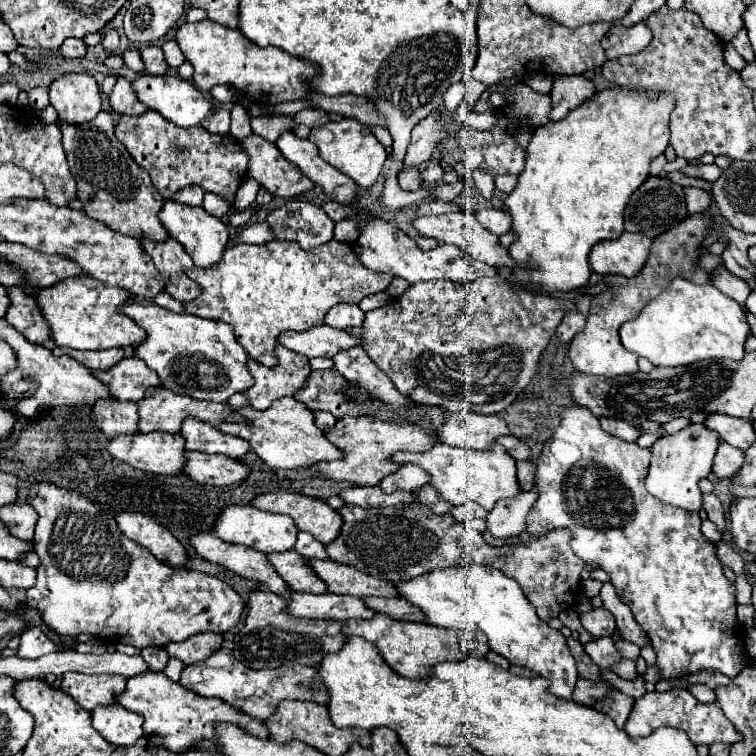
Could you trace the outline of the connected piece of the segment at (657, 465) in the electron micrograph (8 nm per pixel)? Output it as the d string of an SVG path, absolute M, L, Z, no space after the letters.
M690 424L688 428L660 438L652 446L652 462L646 476L646 490L664 504L686 506L688 511L700 512L702 492L698 480L712 472L712 462L718 448L718 434L708 430L704 424Z

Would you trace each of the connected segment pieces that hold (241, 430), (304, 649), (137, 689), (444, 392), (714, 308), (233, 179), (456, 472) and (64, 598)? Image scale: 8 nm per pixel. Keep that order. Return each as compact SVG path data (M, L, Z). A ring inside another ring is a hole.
M280 398L272 402L270 408L258 412L250 406L238 408L238 412L246 418L246 422L232 422L232 424L218 424L224 434L240 436L250 442L250 448L272 468L300 468L312 466L322 460L338 460L342 452L324 438L322 430L314 424L314 414L296 398Z
M256 590L256 592L250 592L248 614L242 630L234 638L232 654L236 660L256 670L294 666L294 664L318 666L322 656L330 652L338 652L344 646L346 636L342 634L342 626L344 624L336 620L296 618L286 612L286 602L278 594ZM298 634L304 634L304 636L298 636Z
M146 672L140 676L132 676L126 680L126 690L116 696L124 708L140 714L144 718L144 736L158 748L166 748L170 752L184 752L194 746L198 740L214 740L214 722L234 722L244 726L254 736L266 738L268 730L262 720L252 720L250 716L232 710L232 706L224 704L218 698L204 698L178 682L172 682L164 672Z
M500 276L480 278L462 286L448 280L432 280L412 284L402 296L392 298L386 306L366 312L364 322L346 332L364 342L366 354L394 382L396 390L412 402L434 404L448 412L472 410L480 414L498 414L528 386L536 374L542 350L548 346L566 312L578 312L574 300L512 288Z
M674 278L668 288L664 288L656 298L652 298L644 306L638 318L624 322L620 328L622 344L630 352L648 358L654 366L686 366L708 358L740 360L744 356L744 342L748 334L750 334L750 326L746 322L746 314L736 300L724 296L712 284L694 284L686 278Z
M146 110L136 118L120 116L116 124L116 138L150 174L154 188L164 200L174 198L174 194L186 186L200 186L206 192L220 194L232 202L238 186L246 176L248 156L236 138L216 136L202 126L178 128L166 118L160 118L160 114L156 114L154 110Z
M436 442L426 452L400 452L392 456L396 464L418 464L432 478L430 486L438 492L440 500L450 504L476 502L484 510L492 510L494 504L502 498L514 498L520 494L520 486L516 482L516 460L498 444L492 444L490 450L470 450Z
M34 482L26 502L38 512L32 542L34 552L40 558L40 566L36 568L36 586L26 590L26 606L40 610L44 624L60 636L78 638L80 634L90 634L104 642L122 642L128 646L146 648L184 642L186 638L202 632L222 634L238 626L244 612L244 602L226 582L204 572L170 568L168 564L156 560L150 550L144 550L118 530L112 514L98 510L80 492L58 488L48 482Z

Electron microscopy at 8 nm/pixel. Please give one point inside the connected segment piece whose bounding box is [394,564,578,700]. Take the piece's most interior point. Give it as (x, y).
(454, 597)

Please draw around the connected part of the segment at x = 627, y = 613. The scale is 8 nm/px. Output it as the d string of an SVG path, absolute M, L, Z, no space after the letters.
M604 582L602 584L602 590L600 590L600 598L604 602L604 608L612 612L612 616L616 618L616 626L618 626L618 632L624 640L630 640L634 644L638 644L640 648L650 644L648 636L644 634L644 630L636 624L634 616L632 616L632 610L618 598L612 582Z

